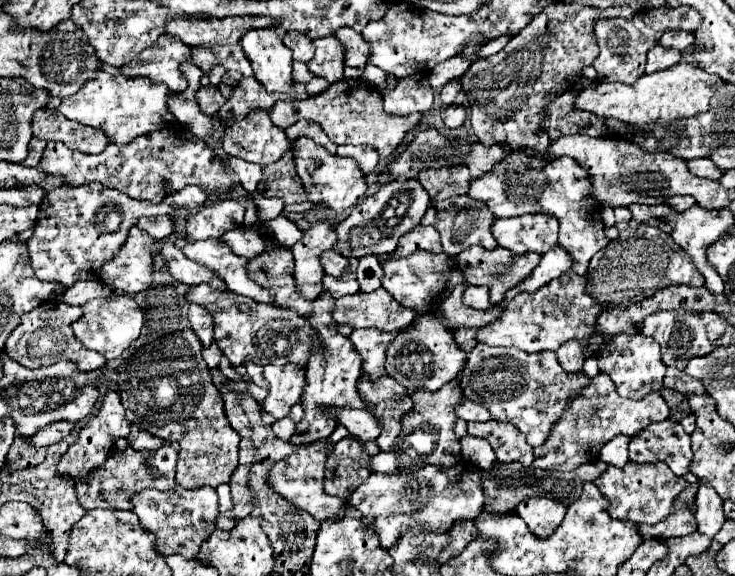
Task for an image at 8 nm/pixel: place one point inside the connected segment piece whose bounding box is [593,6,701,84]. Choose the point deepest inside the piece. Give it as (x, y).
(623, 43)

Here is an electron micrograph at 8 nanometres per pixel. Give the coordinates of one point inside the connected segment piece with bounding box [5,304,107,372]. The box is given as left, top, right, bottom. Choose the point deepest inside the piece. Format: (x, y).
(43, 337)

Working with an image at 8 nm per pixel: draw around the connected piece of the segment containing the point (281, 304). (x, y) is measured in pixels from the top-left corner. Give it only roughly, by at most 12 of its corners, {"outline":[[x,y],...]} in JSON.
{"outline":[[265,230],[265,250],[247,276],[271,292],[273,308],[311,314],[293,288],[293,254]]}

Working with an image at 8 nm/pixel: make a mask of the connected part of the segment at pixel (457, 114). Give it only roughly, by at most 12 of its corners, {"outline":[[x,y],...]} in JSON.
{"outline":[[453,104],[441,112],[447,126],[455,128],[465,122],[467,114]]}

